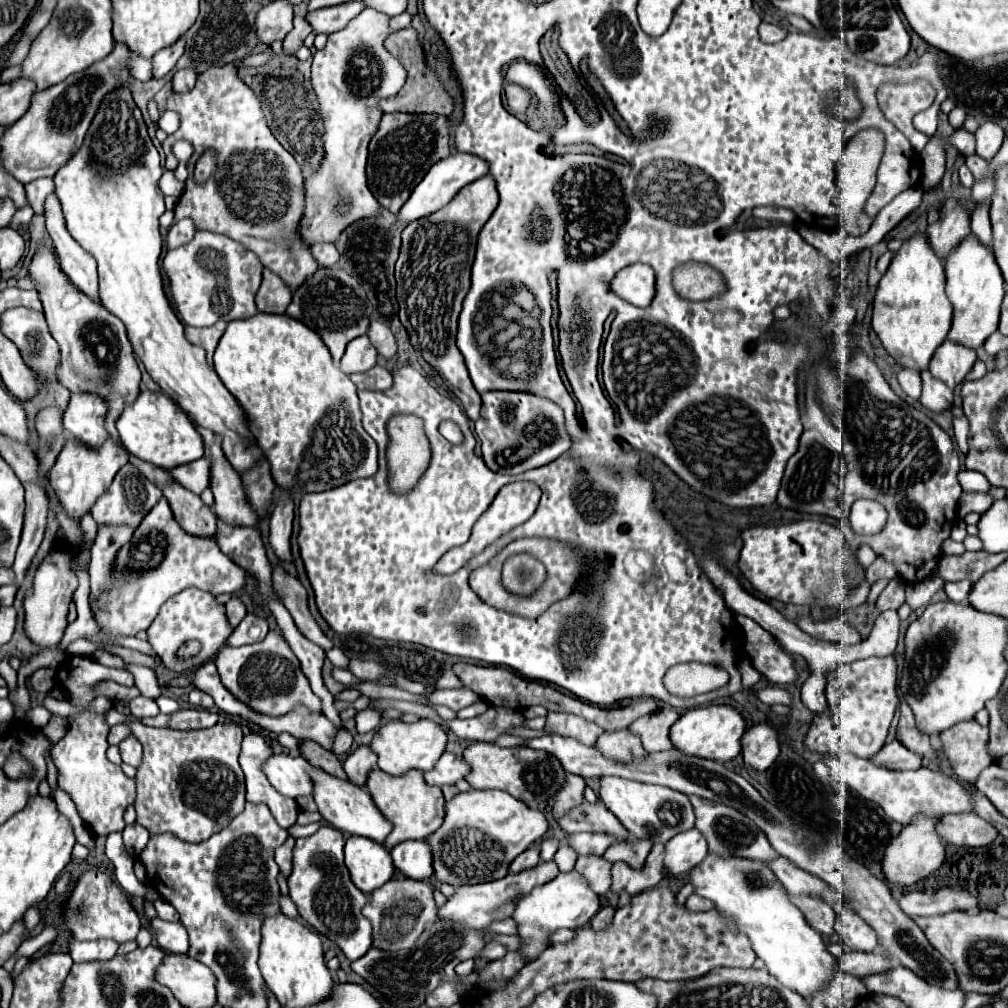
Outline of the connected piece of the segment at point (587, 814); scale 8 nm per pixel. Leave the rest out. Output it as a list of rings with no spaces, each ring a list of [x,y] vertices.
[[[582,800],[582,804],[568,810],[564,816],[558,818],[558,826],[572,834],[572,832],[610,832],[616,840],[628,838],[628,832],[620,824],[620,820],[604,806],[602,800],[594,804]]]

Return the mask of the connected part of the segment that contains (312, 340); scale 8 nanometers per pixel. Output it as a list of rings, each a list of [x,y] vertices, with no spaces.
[[[262,314],[248,320],[232,320],[214,352],[214,368],[222,384],[236,398],[246,414],[258,448],[270,462],[270,472],[278,488],[292,496],[324,492],[338,488],[350,480],[372,476],[378,470],[378,448],[370,434],[362,428],[362,412],[356,386],[348,374],[334,366],[332,356],[324,350],[324,342],[302,322],[286,314]]]

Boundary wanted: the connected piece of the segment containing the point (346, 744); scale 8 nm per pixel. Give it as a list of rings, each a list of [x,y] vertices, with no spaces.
[[[340,728],[336,734],[336,742],[334,742],[334,754],[340,756],[344,752],[348,752],[352,746],[352,734],[346,728]]]

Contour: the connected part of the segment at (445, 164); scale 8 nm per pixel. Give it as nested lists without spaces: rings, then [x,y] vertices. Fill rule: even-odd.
[[[456,152],[456,154],[450,154],[448,158],[436,162],[434,166],[430,166],[430,170],[426,172],[424,180],[414,188],[412,196],[408,198],[408,202],[400,208],[398,212],[398,222],[400,224],[410,224],[414,220],[420,220],[420,218],[426,218],[434,212],[438,212],[440,208],[444,208],[466,184],[482,178],[488,174],[488,166],[484,160],[478,160],[476,156],[470,156],[470,154],[462,154],[462,152]]]

